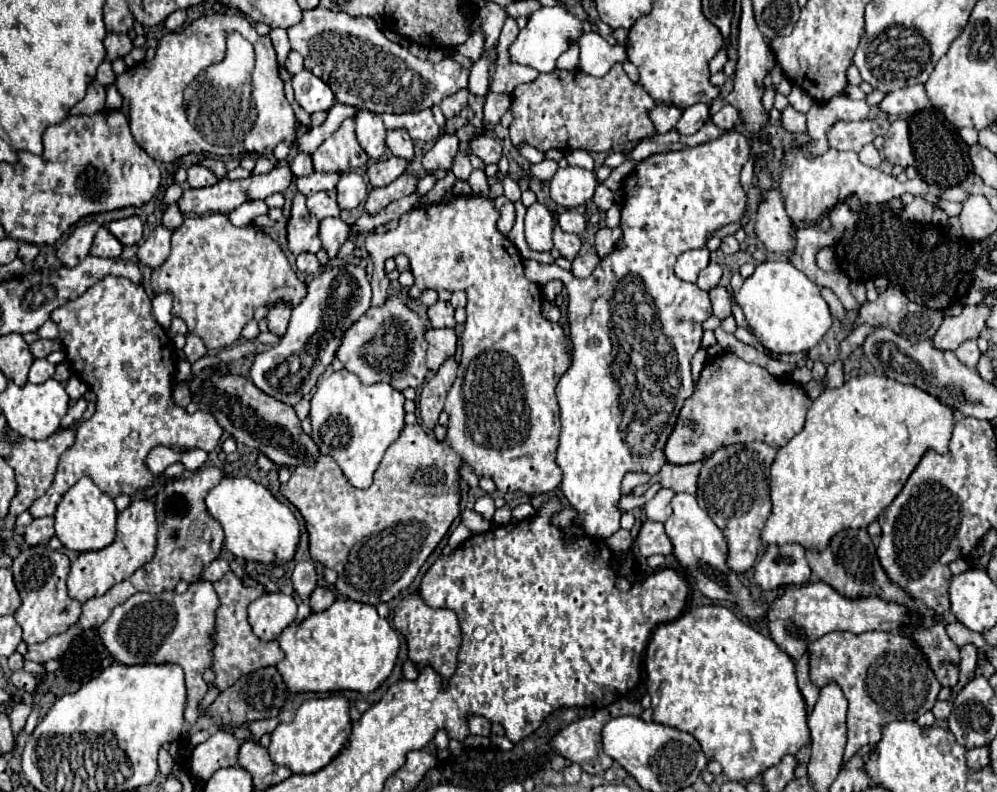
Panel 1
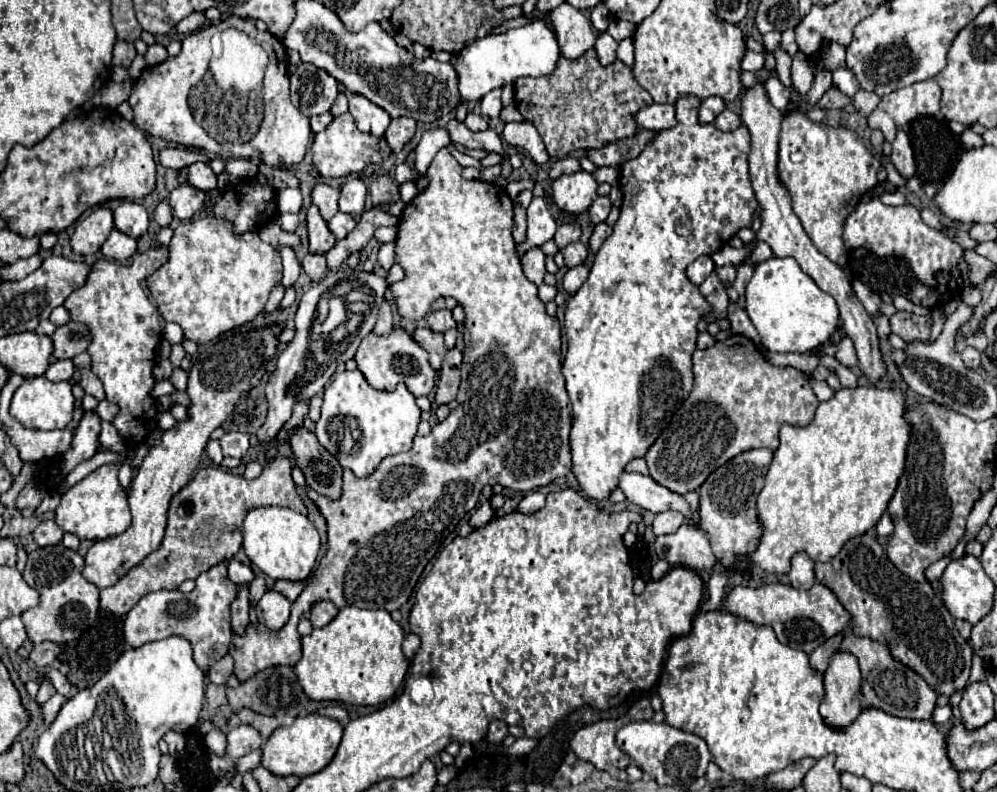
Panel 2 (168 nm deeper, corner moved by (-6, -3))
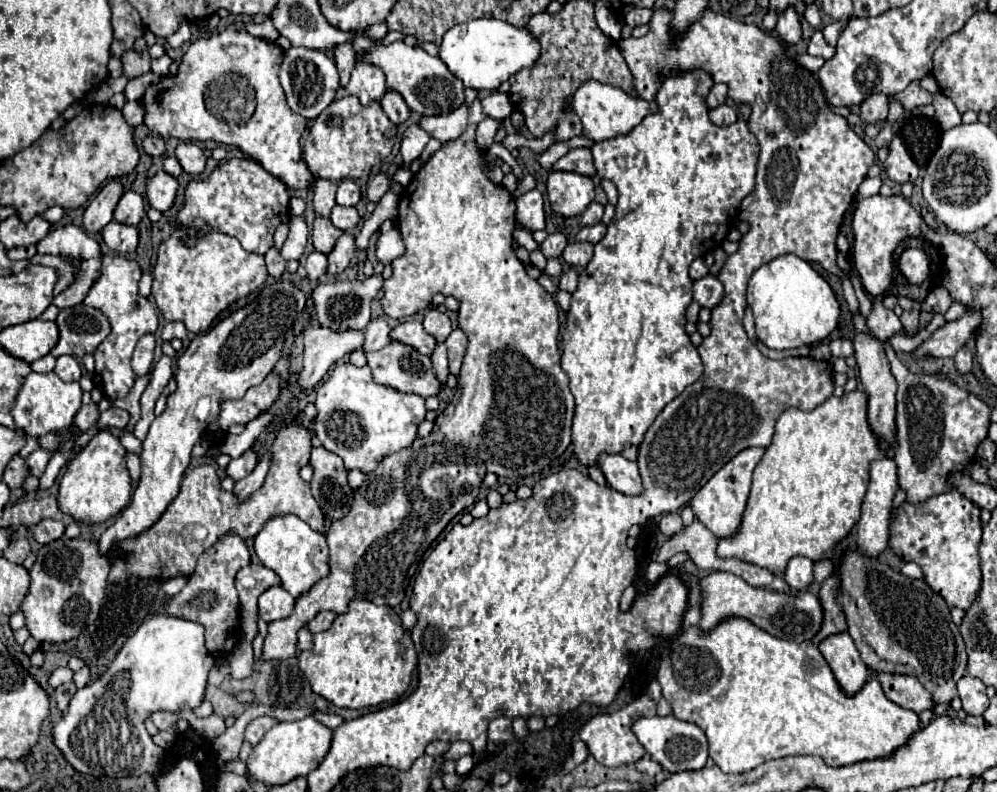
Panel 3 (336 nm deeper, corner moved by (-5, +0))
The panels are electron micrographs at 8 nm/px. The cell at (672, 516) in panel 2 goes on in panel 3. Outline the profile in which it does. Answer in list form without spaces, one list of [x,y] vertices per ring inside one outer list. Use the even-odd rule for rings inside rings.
[[[669,512],[669,514],[663,514],[663,516],[661,516],[659,530],[661,530],[665,536],[673,536],[673,534],[677,534],[681,528],[683,528],[683,524],[681,524],[679,512]]]

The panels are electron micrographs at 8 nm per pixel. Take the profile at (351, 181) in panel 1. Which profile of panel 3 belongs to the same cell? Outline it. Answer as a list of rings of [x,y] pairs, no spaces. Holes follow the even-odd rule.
[[[341,180],[337,188],[337,204],[339,206],[355,206],[361,198],[361,192],[353,180]]]

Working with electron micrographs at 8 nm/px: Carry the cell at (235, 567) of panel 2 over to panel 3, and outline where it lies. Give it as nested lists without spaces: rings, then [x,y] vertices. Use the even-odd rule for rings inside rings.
[[[249,564],[241,568],[235,578],[237,592],[241,598],[241,628],[247,642],[253,642],[257,636],[257,598],[271,586],[281,584],[279,576],[265,568],[263,564]]]

